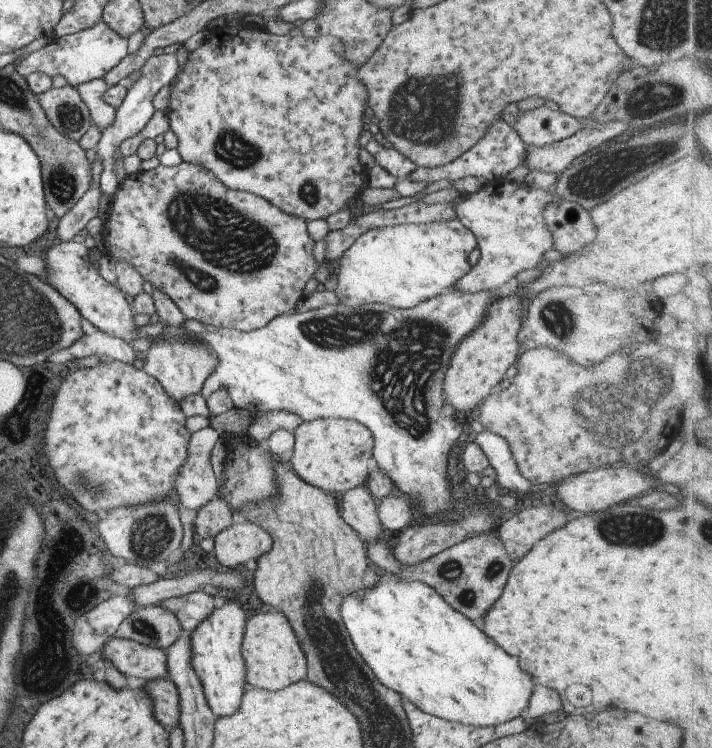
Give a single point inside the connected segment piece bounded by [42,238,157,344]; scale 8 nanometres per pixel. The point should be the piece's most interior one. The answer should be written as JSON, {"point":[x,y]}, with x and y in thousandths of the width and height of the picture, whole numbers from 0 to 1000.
{"point":[97,362]}

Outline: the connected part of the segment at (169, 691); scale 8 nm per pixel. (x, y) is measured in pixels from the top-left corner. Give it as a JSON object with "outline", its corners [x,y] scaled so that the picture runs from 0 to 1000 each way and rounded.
{"outline":[[[218,906],[197,913],[215,936],[215,959],[229,973],[237,976],[251,969],[251,930],[243,912],[235,906]]]}

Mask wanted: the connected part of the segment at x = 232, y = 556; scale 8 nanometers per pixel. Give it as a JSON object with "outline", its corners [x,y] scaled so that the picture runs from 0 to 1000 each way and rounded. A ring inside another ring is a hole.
{"outline":[[[340,694],[299,717],[299,741],[316,759],[337,761],[341,751],[358,751],[378,733],[381,714],[372,706]]]}

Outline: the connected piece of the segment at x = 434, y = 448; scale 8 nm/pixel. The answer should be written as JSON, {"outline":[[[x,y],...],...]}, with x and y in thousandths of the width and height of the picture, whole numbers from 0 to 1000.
{"outline":[[[636,382],[619,394],[603,398],[597,404],[588,404],[580,412],[549,412],[549,409],[541,409],[541,406],[515,406],[507,412],[493,412],[475,405],[472,408],[454,409],[454,412],[437,413],[431,417],[414,418],[410,416],[409,418],[399,418],[393,422],[386,422],[367,439],[353,443],[333,443],[305,437],[303,441],[296,439],[298,441],[301,440],[299,443],[288,439],[284,444],[268,444],[268,449],[274,449],[274,455],[285,457],[296,471],[302,471],[302,495],[285,511],[281,528],[288,533],[296,524],[313,520],[320,524],[330,545],[357,552],[389,548],[417,555],[426,563],[447,561],[448,559],[479,559],[506,566],[521,580],[522,622],[528,622],[532,630],[538,631],[549,642],[553,654],[580,663],[583,682],[590,689],[581,697],[591,699],[600,694],[611,695],[618,687],[636,682],[636,666],[633,666],[633,650],[631,650],[628,628],[633,624],[631,615],[638,607],[638,591],[649,578],[647,567],[645,567],[645,561],[642,561],[636,551],[631,551],[631,553],[626,551],[629,544],[622,537],[622,524],[619,524],[622,503],[645,457],[650,452],[656,452],[656,447],[662,447],[673,433],[678,433],[678,428],[684,422],[684,412],[690,412],[690,404],[695,404],[695,401],[698,398],[692,398],[692,390],[662,390],[662,393],[653,393],[653,390],[647,390],[647,388],[642,388]]]}

